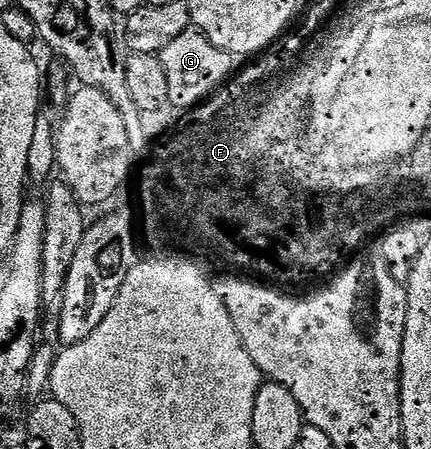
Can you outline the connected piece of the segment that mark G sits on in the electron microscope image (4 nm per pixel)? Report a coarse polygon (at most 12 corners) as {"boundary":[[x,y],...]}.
{"boundary":[[189,29],[160,51],[168,102],[198,107],[237,56]]}

